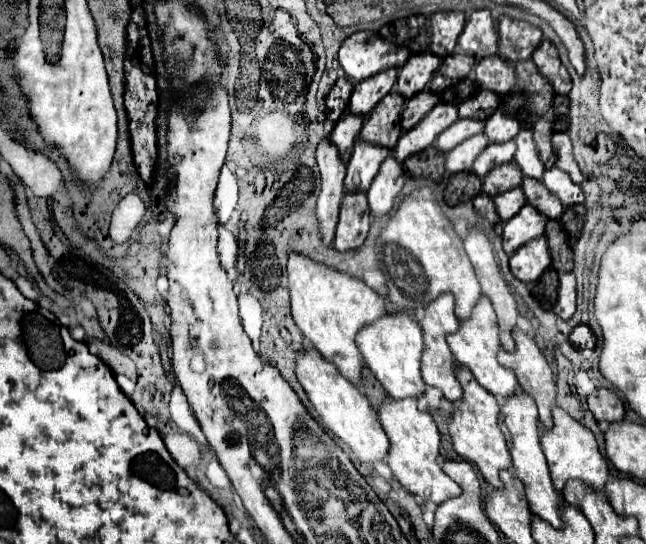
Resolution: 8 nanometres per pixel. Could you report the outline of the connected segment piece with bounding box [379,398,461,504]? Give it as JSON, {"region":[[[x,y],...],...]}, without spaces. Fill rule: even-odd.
{"region":[[[385,398],[385,402],[379,408],[379,420],[381,420],[381,424],[391,440],[387,464],[407,492],[417,494],[423,500],[431,500],[435,504],[443,504],[445,500],[461,494],[459,484],[455,484],[443,472],[443,468],[439,464],[439,446],[441,446],[439,430],[435,426],[433,418],[429,416],[429,412],[417,410],[417,400]]]}

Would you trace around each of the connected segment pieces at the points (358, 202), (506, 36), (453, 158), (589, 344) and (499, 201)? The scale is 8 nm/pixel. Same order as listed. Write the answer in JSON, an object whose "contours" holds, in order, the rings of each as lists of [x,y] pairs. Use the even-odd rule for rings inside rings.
{"contours":[[[[345,196],[343,208],[335,232],[335,250],[347,252],[363,246],[369,232],[371,214],[367,208],[367,196]]],[[[501,16],[497,20],[497,36],[499,46],[497,54],[509,62],[529,60],[533,50],[541,44],[541,30],[519,20],[511,20]]],[[[475,134],[467,138],[467,142],[455,146],[451,152],[445,154],[445,172],[457,174],[457,172],[469,172],[473,160],[487,148],[489,140],[483,134]]],[[[585,324],[575,326],[573,332],[569,334],[569,340],[571,340],[571,344],[573,344],[577,350],[585,350],[585,348],[593,350],[593,348],[595,348],[595,342],[597,342],[595,336],[593,336],[593,332],[591,332],[589,326],[585,326]]],[[[521,188],[507,190],[507,192],[499,194],[499,196],[495,196],[493,202],[495,202],[497,214],[499,214],[499,218],[501,218],[503,222],[507,222],[511,216],[515,216],[515,214],[517,214],[525,204],[527,204],[525,194],[521,192]]]]}

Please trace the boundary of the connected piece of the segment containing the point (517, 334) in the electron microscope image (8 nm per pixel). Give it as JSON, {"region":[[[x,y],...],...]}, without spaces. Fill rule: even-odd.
{"region":[[[519,328],[513,330],[513,340],[515,340],[517,350],[515,350],[513,354],[509,354],[509,352],[505,352],[505,350],[499,350],[497,360],[499,360],[499,364],[501,364],[503,368],[507,368],[507,370],[511,370],[511,372],[515,374],[515,378],[519,380],[519,386],[523,388],[523,392],[529,394],[529,396],[535,400],[535,404],[537,404],[537,408],[539,408],[539,420],[541,420],[541,424],[543,424],[545,428],[553,428],[551,408],[555,406],[555,396],[557,396],[557,386],[555,386],[553,372],[551,372],[551,368],[549,368],[549,364],[547,364],[547,360],[545,360],[545,356],[543,356],[543,352],[539,350],[539,346],[537,346],[529,336],[525,336]]]}

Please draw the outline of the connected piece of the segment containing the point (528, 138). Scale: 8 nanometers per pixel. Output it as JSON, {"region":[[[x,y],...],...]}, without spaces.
{"region":[[[521,130],[517,136],[515,136],[515,144],[517,144],[517,152],[515,152],[515,162],[519,164],[523,176],[529,176],[529,178],[535,178],[539,180],[543,176],[543,162],[539,160],[539,154],[537,154],[537,148],[535,148],[535,142],[533,142],[533,136],[531,136],[531,130]]]}

